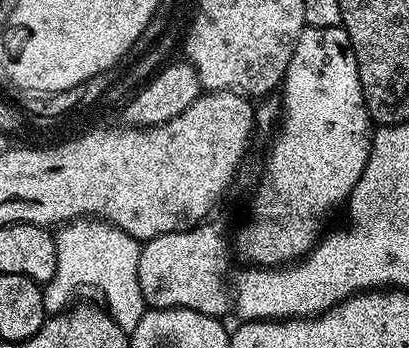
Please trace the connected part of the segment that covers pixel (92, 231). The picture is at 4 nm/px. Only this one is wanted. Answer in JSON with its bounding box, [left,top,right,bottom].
[42,218,140,329]

